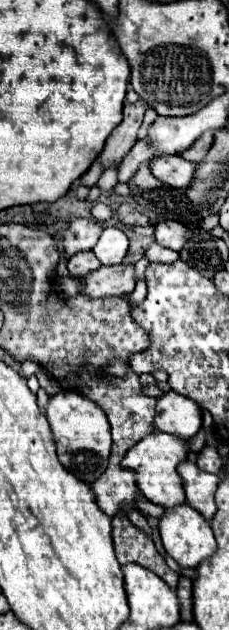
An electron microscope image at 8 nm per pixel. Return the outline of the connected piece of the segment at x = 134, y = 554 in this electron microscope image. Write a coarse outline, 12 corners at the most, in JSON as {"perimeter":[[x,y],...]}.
{"perimeter":[[126,515],[112,517],[112,541],[120,565],[138,563],[172,589],[168,569],[152,539]]}

